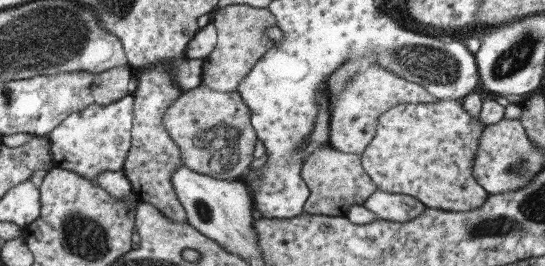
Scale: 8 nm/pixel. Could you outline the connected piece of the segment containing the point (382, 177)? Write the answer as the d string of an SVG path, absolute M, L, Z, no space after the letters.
M456 100L398 104L378 116L375 134L361 152L360 163L378 190L412 196L432 209L472 211L488 197L472 177L478 136L484 126Z

